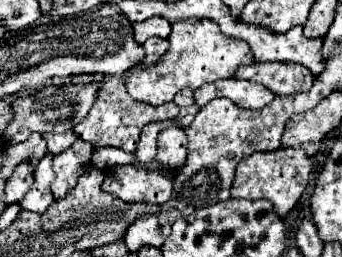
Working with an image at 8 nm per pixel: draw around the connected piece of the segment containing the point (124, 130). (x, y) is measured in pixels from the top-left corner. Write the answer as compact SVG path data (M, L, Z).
M116 74L116 76L102 76L102 88L98 88L96 92L96 102L90 108L90 112L82 118L80 124L74 126L74 132L86 140L92 142L92 146L116 146L122 148L126 152L134 152L138 138L140 138L140 130L144 124L154 122L154 120L168 120L168 118L176 118L180 122L182 128L190 126L190 122L194 120L198 106L188 106L188 108L180 108L174 102L162 104L162 106L152 106L146 102L138 102L134 100L126 88L124 88L124 76Z

